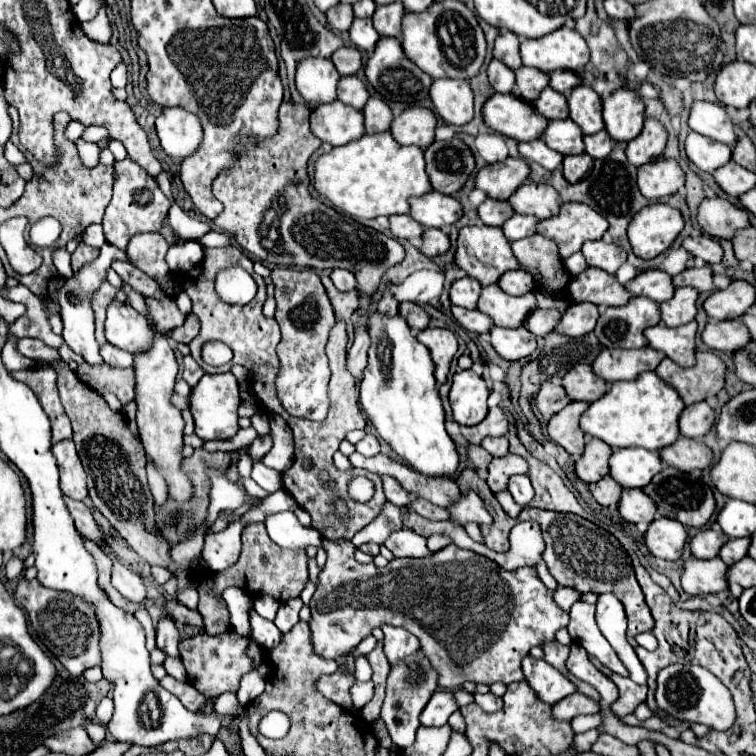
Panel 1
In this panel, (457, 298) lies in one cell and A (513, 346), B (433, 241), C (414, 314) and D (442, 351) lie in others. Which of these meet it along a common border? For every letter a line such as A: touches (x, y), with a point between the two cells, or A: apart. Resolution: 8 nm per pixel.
A: apart
B: apart
C: apart
D: apart

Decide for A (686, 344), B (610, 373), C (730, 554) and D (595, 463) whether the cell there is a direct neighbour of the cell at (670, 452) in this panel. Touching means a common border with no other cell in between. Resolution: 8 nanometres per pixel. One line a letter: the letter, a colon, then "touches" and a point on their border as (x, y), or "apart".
A: apart
B: apart
C: apart
D: apart

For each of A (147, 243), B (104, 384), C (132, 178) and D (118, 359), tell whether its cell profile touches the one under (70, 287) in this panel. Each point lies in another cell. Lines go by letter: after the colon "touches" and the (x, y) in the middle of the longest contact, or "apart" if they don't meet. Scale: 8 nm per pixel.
A: touches (128, 256)
B: touches (94, 365)
C: touches (115, 246)
D: touches (100, 355)

